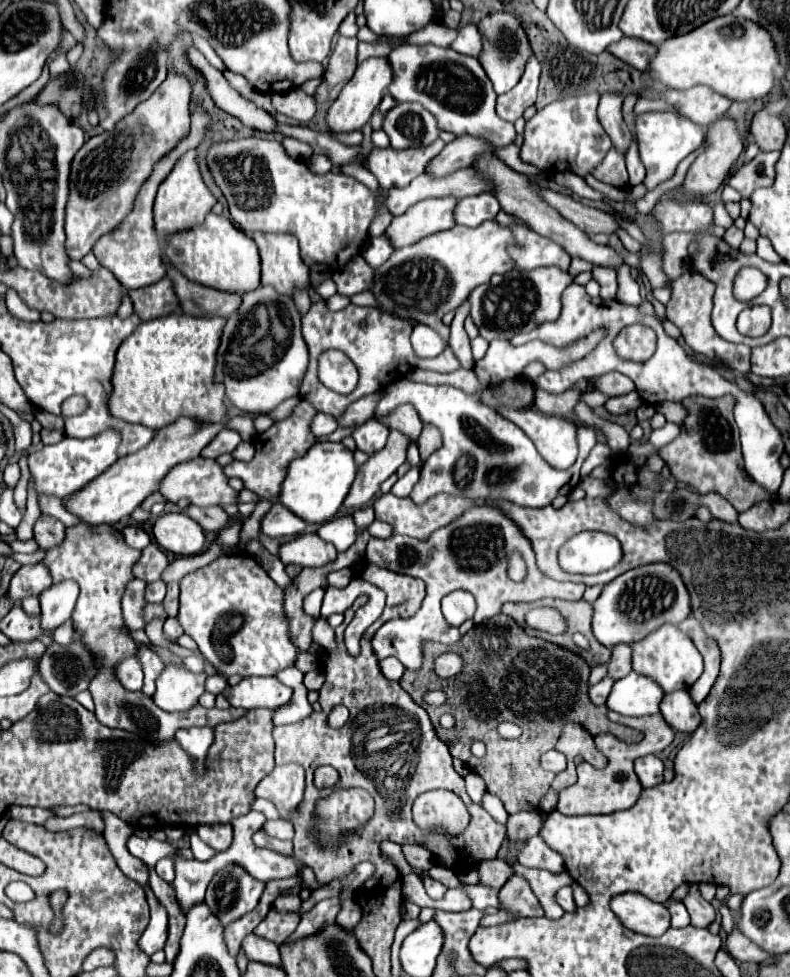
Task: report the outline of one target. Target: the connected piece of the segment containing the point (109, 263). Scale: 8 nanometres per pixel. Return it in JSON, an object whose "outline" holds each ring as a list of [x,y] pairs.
{"outline":[[[193,105],[193,109],[191,109],[191,129],[189,129],[189,135],[183,137],[161,161],[155,163],[149,179],[143,183],[141,191],[137,193],[133,211],[123,219],[123,223],[117,225],[111,233],[103,235],[95,243],[95,247],[93,247],[95,257],[99,259],[99,263],[103,267],[107,267],[117,277],[117,281],[123,287],[127,287],[127,289],[139,289],[139,287],[157,283],[159,279],[165,277],[167,269],[165,269],[165,263],[163,263],[163,257],[161,257],[161,245],[159,245],[159,237],[157,237],[157,231],[155,231],[155,223],[153,223],[155,193],[157,193],[157,187],[161,185],[161,181],[171,173],[171,169],[175,167],[175,163],[179,161],[179,157],[185,155],[189,149],[195,149],[203,141],[207,129],[209,129],[209,123],[211,123],[211,115],[201,105]]]}

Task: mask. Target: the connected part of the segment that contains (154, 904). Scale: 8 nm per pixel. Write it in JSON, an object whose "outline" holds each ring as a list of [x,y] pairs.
{"outline":[[[143,885],[145,895],[149,899],[149,907],[151,907],[151,923],[145,929],[143,937],[139,939],[139,947],[145,955],[153,955],[155,951],[161,951],[167,939],[167,911],[163,909],[163,905],[157,901],[157,897],[153,895],[149,885]]]}

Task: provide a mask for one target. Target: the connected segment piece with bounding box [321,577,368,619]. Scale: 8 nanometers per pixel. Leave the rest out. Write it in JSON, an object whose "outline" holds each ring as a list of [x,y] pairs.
{"outline":[[[361,577],[351,579],[351,583],[343,589],[337,587],[327,587],[325,591],[325,601],[321,607],[321,617],[329,617],[333,613],[344,613],[361,594],[365,593],[365,585],[367,581],[363,581]]]}

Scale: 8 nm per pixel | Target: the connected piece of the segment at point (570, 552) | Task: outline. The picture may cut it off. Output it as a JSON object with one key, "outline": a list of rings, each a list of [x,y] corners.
{"outline":[[[581,533],[571,537],[559,551],[559,563],[567,573],[595,575],[621,561],[621,543],[609,533]]]}

